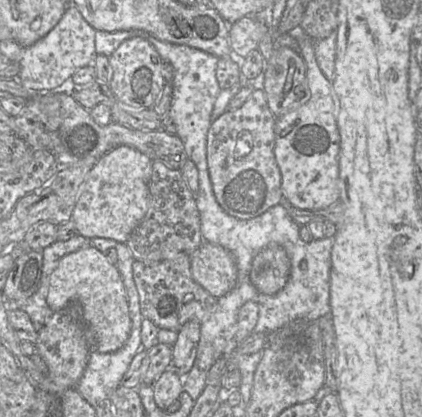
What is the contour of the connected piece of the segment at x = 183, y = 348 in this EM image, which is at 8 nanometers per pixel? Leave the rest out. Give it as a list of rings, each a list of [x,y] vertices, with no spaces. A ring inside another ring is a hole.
[[[190,320],[177,332],[177,340],[172,346],[170,368],[174,368],[181,375],[189,373],[194,364],[200,339],[200,325],[199,321]]]

